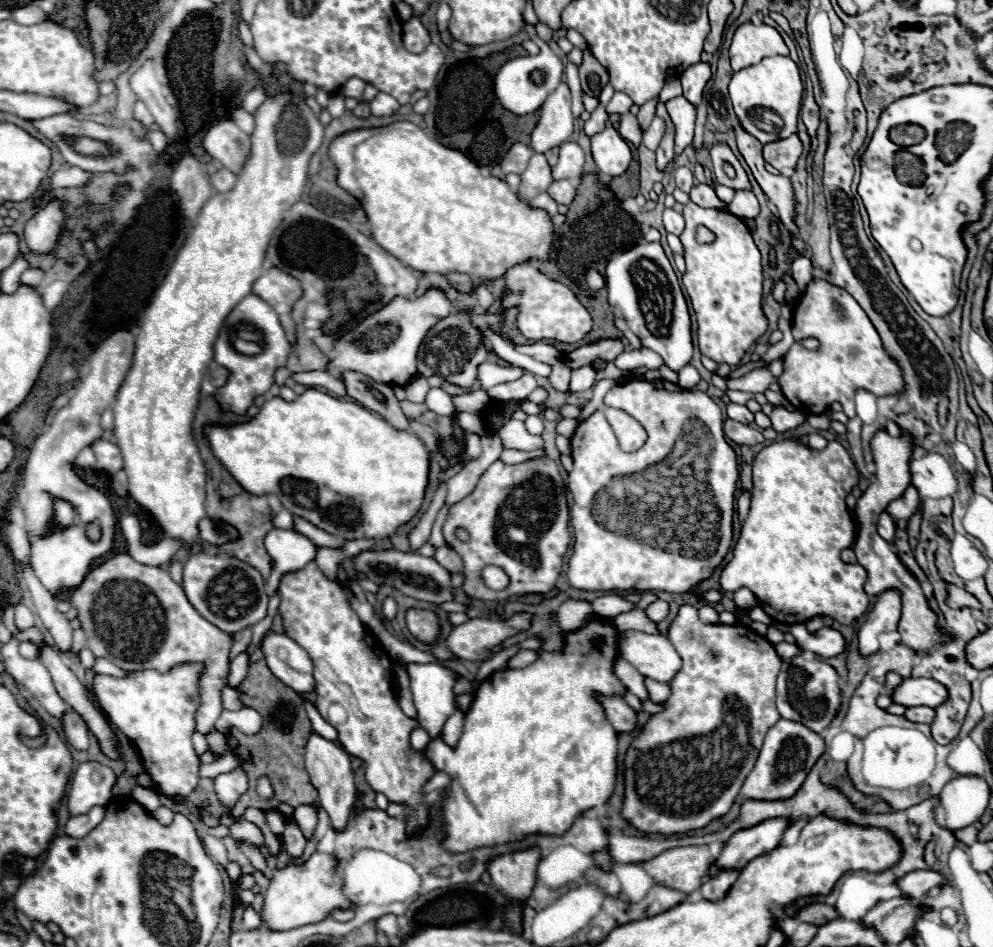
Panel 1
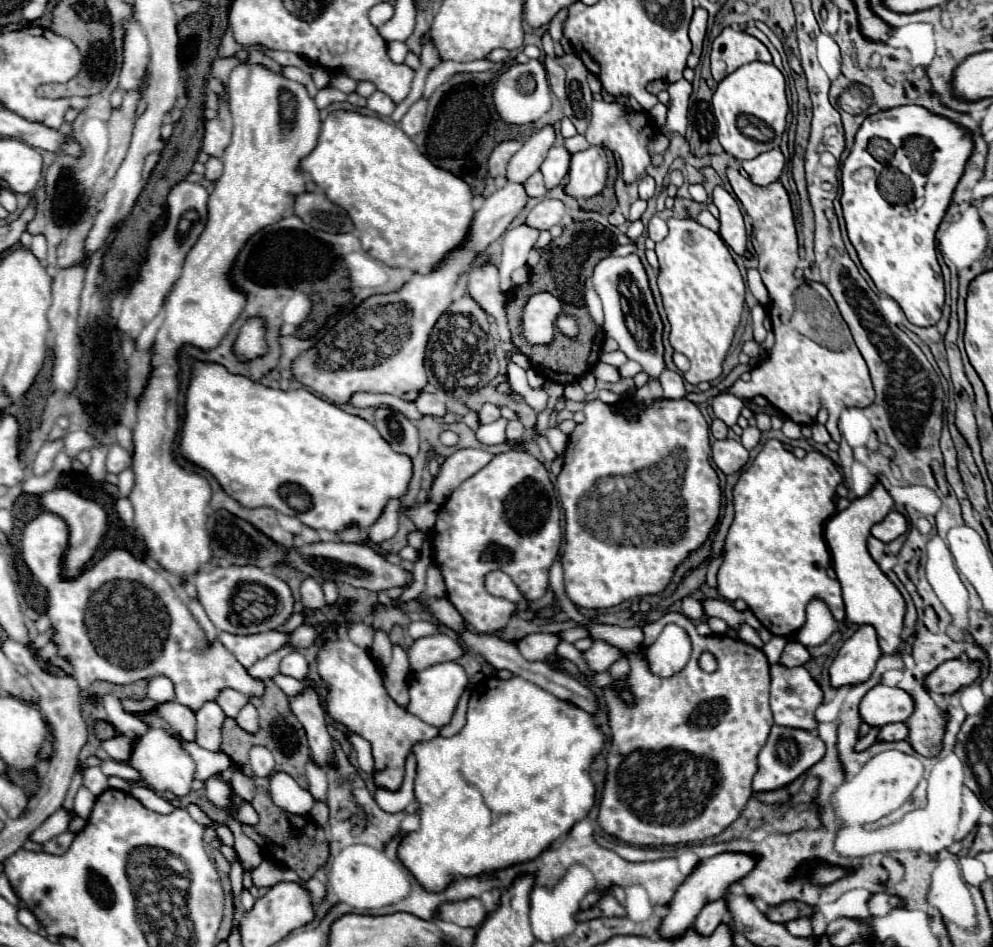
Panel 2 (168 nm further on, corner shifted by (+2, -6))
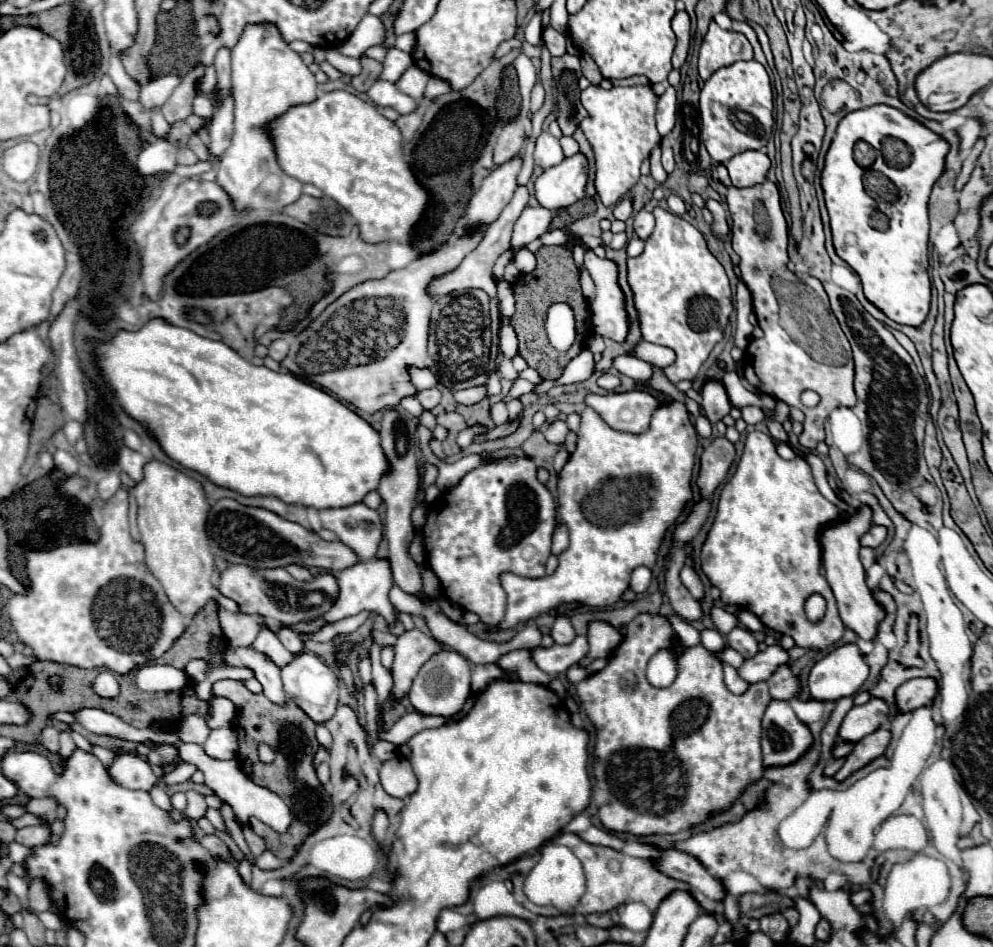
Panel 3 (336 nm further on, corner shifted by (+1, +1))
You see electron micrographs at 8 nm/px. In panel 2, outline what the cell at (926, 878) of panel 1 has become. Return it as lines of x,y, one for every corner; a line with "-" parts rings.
886,892
872,894
872,898
868,900
868,912
870,912
870,916
884,916
890,910
894,910
896,906
900,906
900,898
890,896

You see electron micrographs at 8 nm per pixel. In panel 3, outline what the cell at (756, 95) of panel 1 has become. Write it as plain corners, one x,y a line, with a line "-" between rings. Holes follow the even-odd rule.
751,59
737,61
729,67
715,71
701,89
699,113
701,113
701,137
713,161
727,163
737,153
747,149
765,149
773,135
773,87
767,69
-
735,125
749,125
751,135
739,131

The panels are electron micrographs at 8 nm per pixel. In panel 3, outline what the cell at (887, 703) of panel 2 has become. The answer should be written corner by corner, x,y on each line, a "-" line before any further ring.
869,699
865,705
855,705
843,719
839,729
839,739
843,741
861,741
865,735
873,733
879,727
889,727
891,707
885,699

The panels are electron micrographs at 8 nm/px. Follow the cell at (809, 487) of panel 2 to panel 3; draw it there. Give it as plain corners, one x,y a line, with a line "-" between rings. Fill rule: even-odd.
751,431
745,441
743,457
739,459
735,475
727,481
719,497
717,517
703,545
703,571
713,585
721,589
721,601
727,605
745,605
751,613
755,613
769,629
791,635
799,647
815,647
825,649
841,639
845,625
839,619
839,611
835,607
835,595
831,595
831,587
827,587
827,579
819,573
821,567
821,543
819,535
825,525
833,523
841,511
837,505
827,501
813,479
811,467
803,457
795,457
793,461
785,461
779,457
775,449
775,441
771,435
761,431
-
811,593
821,593
827,599
827,613
819,623
809,623
803,611
805,599

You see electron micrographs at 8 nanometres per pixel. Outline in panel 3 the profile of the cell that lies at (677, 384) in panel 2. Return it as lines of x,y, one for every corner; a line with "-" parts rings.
617,357
613,365
623,375
627,375
635,381
641,381
641,383
647,383
653,377
653,365
643,359
637,359
637,357

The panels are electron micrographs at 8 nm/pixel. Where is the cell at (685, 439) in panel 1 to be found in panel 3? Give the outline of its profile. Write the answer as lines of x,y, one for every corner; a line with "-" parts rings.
671,401
657,407
649,429
639,435
607,427
595,409
585,407
577,435
577,447
557,475
557,511
559,523
567,525
569,529
569,547
559,555
559,567
549,577
525,579
513,573
503,573
499,577
501,587
507,593
507,613
499,629
517,627
519,623
529,621
543,611
555,609
561,603
583,603
589,607
607,607
617,603
629,589
629,577
635,567
655,567
667,529
679,519
685,505
693,501
691,479
699,435
685,403

